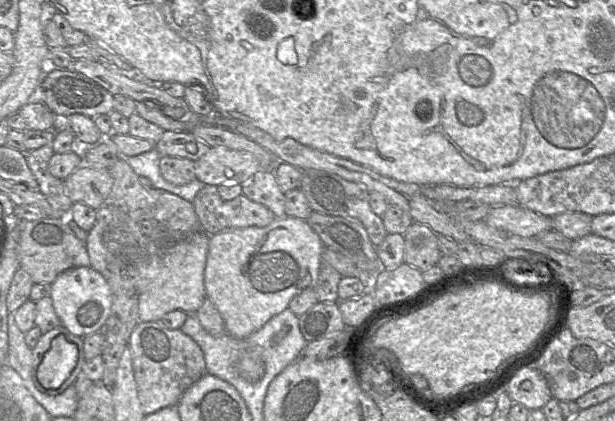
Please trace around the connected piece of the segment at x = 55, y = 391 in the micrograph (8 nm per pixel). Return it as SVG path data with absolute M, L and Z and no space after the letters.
M63 326L57 327L41 336L32 349L33 360L31 377L36 388L49 396L57 396L72 386L86 363L84 338L75 336Z

